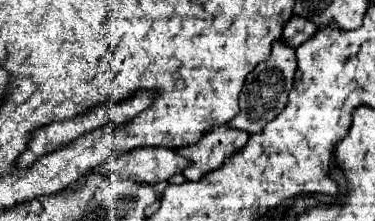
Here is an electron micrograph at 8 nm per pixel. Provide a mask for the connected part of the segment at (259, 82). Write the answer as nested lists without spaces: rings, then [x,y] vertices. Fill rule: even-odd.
[[[276,40],[272,44],[270,58],[264,62],[264,68],[252,70],[252,74],[246,78],[244,90],[240,92],[240,114],[236,118],[232,118],[232,122],[228,122],[226,126],[244,130],[248,134],[258,134],[260,130],[264,130],[264,126],[268,122],[272,122],[284,110],[288,94],[294,86],[294,72],[296,72],[294,48],[288,48],[280,40]]]

